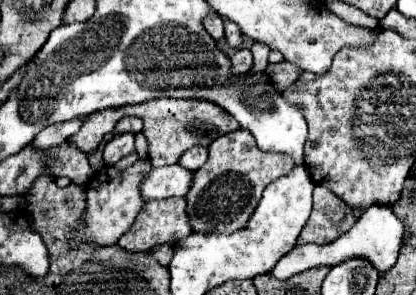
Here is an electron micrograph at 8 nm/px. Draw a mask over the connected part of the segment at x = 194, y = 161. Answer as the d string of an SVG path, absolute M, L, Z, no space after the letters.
M194 146L190 150L186 150L180 158L180 166L190 168L192 172L202 168L202 164L208 160L208 148L206 146Z

